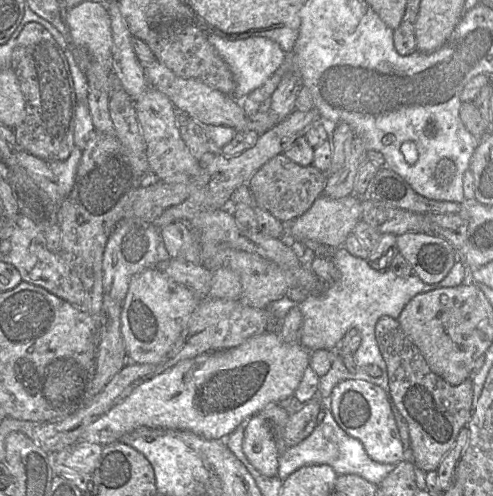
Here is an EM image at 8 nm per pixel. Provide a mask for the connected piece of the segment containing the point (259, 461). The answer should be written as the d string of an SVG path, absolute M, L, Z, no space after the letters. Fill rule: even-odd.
M260 414L252 416L244 432L243 450L249 462L264 476L278 476L279 451L273 429Z

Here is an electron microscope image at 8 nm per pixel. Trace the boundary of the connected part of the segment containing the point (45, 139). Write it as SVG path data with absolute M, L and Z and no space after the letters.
M30 22L17 38L11 68L25 99L25 118L14 128L18 146L46 162L66 160L75 147L74 121L78 102L64 50L45 27Z

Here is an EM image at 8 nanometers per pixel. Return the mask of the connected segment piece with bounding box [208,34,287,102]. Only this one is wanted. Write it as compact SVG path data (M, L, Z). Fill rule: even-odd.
M208 34L208 40L233 73L235 90L232 97L238 102L264 85L283 64L287 55L276 42L260 36L231 40Z

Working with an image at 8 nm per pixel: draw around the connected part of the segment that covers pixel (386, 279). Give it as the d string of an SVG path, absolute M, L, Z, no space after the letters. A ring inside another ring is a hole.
M340 247L334 250L332 253L332 262L339 272L339 280L331 285L326 285L325 291L321 294L308 293L306 299L302 302L294 302L286 295L280 299L270 302L266 309L270 314L270 321L273 318L279 323L284 320L289 311L293 308L297 308L303 315L303 323L300 330L299 343L307 348L309 351L315 351L318 349L326 349L334 351L337 349L339 343L351 329L357 329L361 335L361 344L359 348L353 353L354 361L359 368L356 368L356 373L351 373L343 362L343 357L335 354L333 356L331 368L328 373L320 378L319 391L316 397L319 397L322 401L330 399L334 387L345 380L363 380L375 384L381 387L389 395L389 382L387 374L387 366L379 350L376 335L375 326L379 319L383 316L391 317L398 320L401 312L405 306L417 295L425 293L431 290L440 289L443 287L456 287L464 283L465 281L471 281L469 279L469 271L461 259L458 259L447 276L438 283L427 284L423 282L414 273L407 277L397 276L390 269L386 271L377 271L373 269L367 260L351 255L344 247ZM369 365L376 365L381 369L381 375L373 377L366 372L366 367Z

